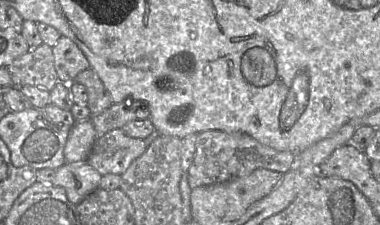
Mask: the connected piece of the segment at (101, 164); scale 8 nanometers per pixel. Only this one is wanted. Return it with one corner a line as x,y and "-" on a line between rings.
122,128
98,137
86,162
102,176
122,175
146,150
143,139
128,136

